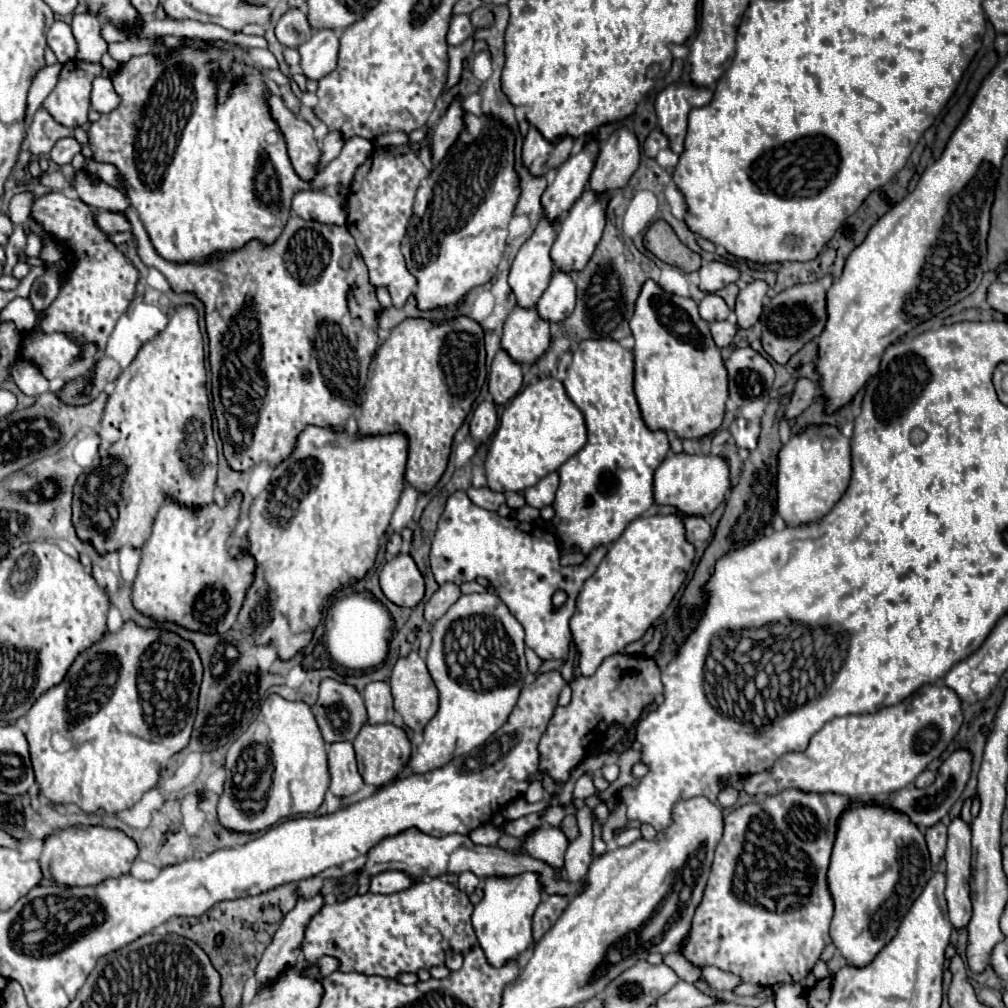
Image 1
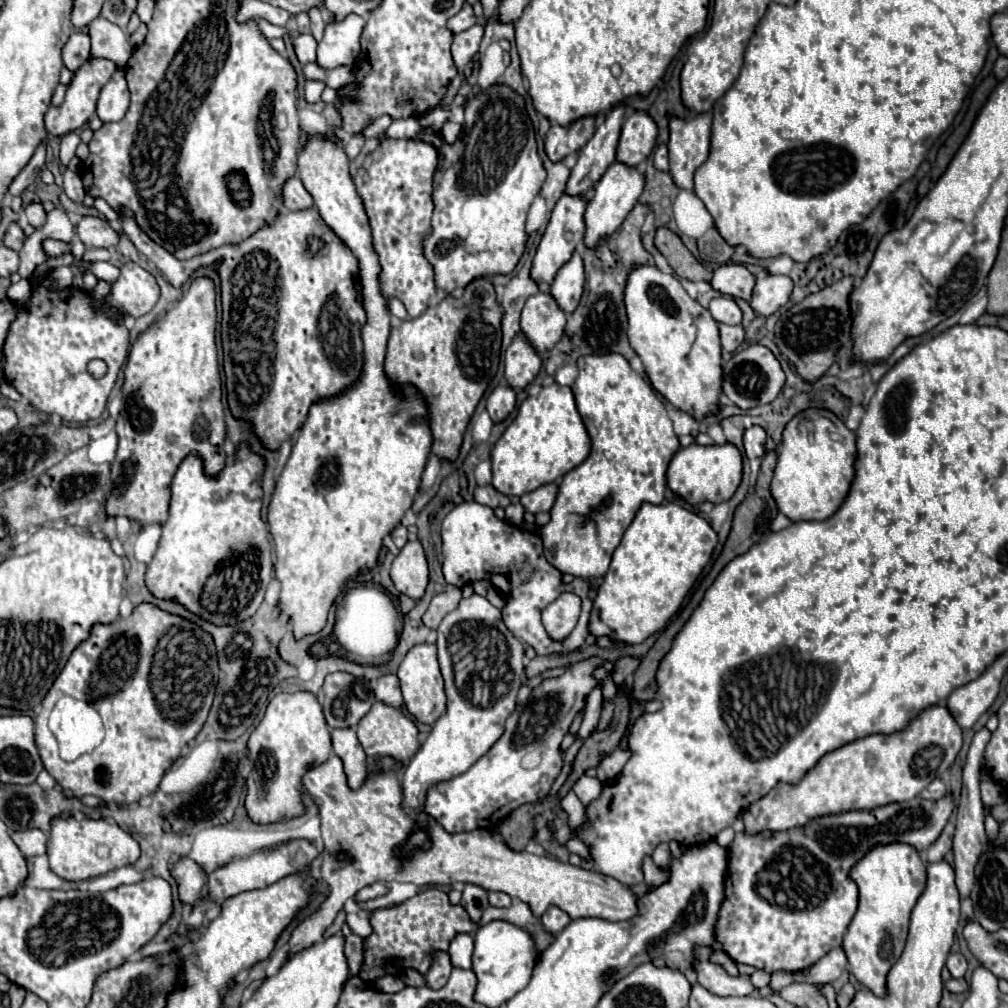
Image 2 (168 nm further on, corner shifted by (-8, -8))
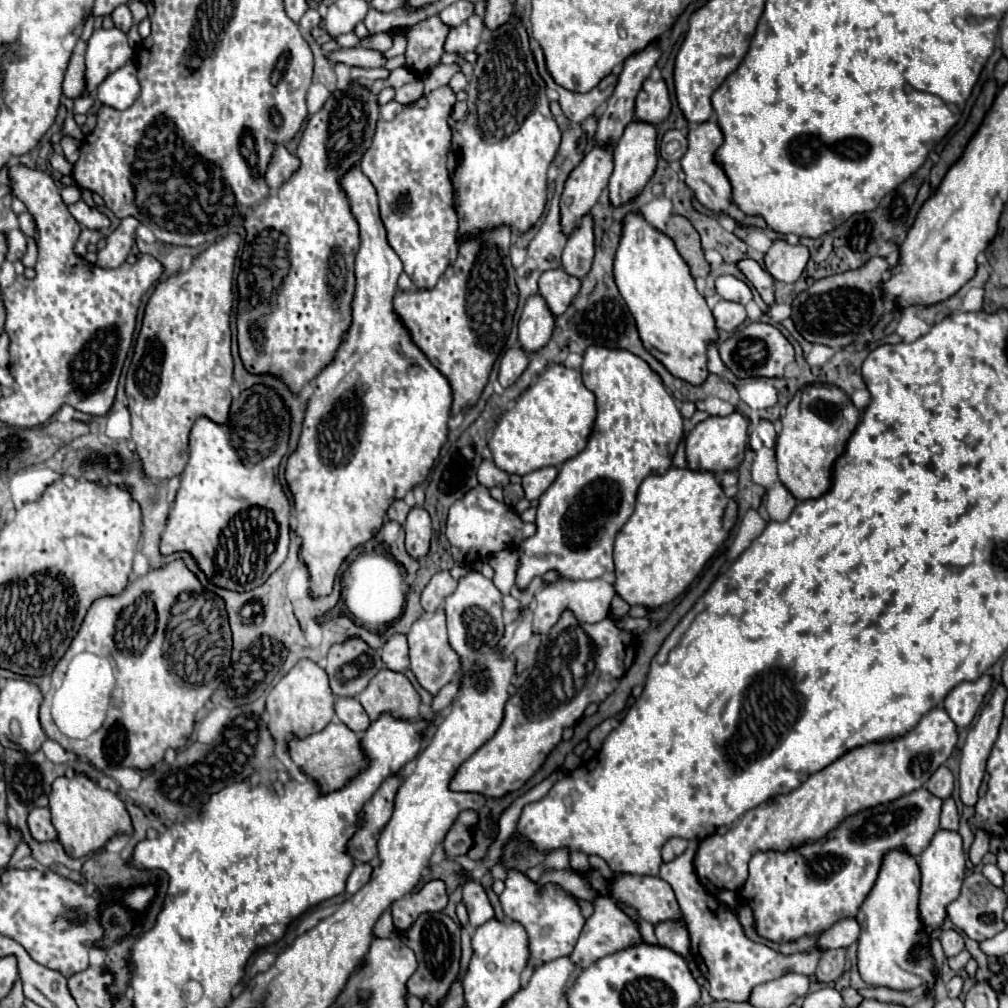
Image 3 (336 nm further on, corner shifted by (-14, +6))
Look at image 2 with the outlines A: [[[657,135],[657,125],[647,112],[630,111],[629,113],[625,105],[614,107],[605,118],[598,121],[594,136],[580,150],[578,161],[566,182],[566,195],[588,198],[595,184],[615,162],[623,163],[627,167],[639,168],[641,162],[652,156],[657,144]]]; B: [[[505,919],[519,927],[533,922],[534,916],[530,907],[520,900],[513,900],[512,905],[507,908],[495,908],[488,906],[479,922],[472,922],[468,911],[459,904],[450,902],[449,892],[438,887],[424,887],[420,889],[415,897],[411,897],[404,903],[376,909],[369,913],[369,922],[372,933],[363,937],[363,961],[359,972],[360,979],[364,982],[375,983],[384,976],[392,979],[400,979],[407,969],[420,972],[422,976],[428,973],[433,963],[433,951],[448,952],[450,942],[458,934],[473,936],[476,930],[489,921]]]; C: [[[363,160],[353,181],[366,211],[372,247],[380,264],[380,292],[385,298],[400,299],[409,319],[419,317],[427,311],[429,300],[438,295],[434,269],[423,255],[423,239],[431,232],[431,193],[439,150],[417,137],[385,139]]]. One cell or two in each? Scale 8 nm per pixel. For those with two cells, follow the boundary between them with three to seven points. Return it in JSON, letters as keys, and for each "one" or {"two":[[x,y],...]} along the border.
{"A":{"two":[[628,112],[621,124],[615,150],[615,161]]},"B":"one","C":"one"}

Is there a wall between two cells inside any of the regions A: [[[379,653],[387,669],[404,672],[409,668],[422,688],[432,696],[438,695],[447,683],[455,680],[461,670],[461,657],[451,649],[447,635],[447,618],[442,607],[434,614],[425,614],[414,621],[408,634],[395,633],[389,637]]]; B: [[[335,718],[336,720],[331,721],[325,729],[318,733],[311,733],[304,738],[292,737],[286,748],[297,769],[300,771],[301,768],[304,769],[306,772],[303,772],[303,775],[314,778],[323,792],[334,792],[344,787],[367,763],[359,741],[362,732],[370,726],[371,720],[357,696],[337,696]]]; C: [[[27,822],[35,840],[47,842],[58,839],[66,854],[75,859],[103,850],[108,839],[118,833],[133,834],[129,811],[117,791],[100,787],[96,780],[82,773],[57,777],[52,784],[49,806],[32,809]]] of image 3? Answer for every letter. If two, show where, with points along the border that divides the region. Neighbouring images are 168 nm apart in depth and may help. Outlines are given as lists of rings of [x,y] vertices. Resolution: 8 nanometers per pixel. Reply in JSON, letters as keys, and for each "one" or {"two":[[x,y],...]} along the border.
{"A":{"two":[[407,634],[408,651],[409,667]]},"B":{"two":[[335,720],[341,721],[354,731],[361,733]]},"C":{"two":[[49,806],[50,818],[57,833],[57,838]]}}

